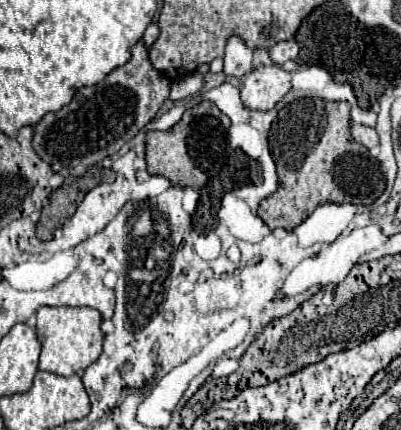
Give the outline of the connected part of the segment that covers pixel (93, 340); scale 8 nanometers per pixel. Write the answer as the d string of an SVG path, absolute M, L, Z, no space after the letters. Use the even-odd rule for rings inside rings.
M40 307L36 313L36 333L42 345L40 371L50 371L54 375L74 375L90 367L102 353L100 333L100 313L90 307Z

